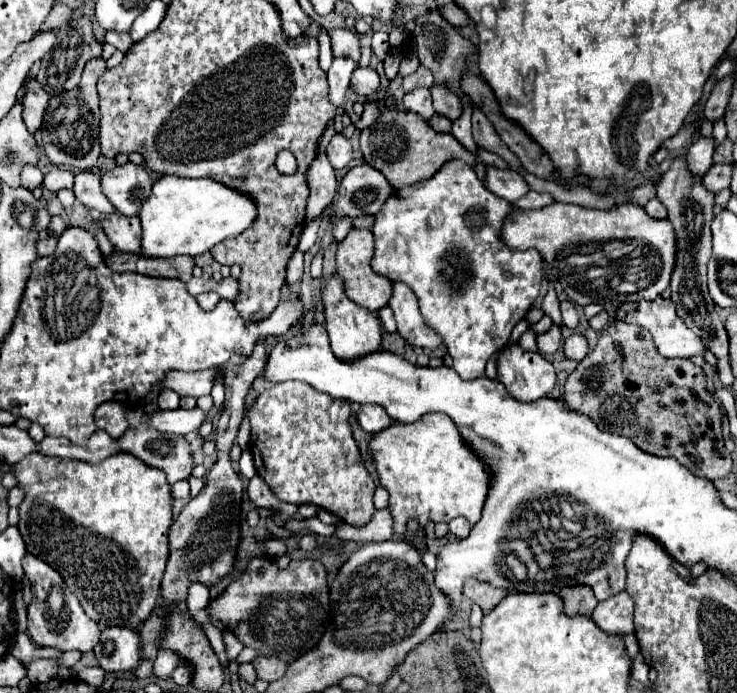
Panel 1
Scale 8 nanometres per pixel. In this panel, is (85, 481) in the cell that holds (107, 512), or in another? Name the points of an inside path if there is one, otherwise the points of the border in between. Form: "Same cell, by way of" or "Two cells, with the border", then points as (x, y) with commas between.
Same cell, by way of (100, 493)

